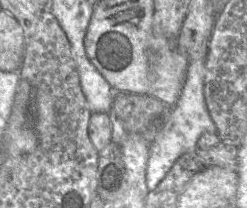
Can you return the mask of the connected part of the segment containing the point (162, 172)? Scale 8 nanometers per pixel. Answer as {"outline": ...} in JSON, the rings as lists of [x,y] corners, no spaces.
{"outline":[[[203,59],[189,62],[183,89],[177,103],[172,107],[170,120],[164,131],[150,143],[146,167],[146,185],[149,191],[161,182],[177,159],[197,148],[198,138],[204,132],[216,133],[216,126],[204,99],[204,69]]]}

